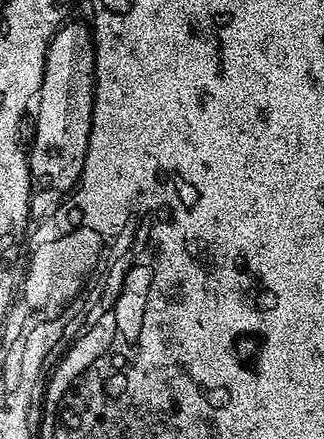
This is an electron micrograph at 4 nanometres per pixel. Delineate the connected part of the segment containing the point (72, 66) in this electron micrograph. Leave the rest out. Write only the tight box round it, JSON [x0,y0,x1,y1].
[28,22,95,196]

